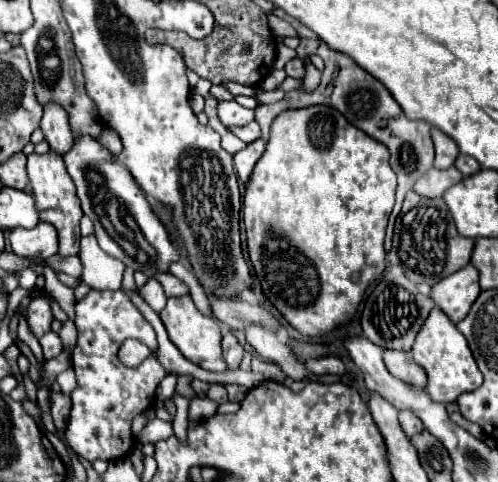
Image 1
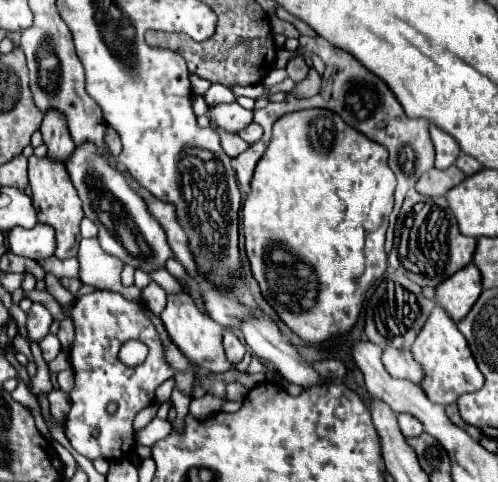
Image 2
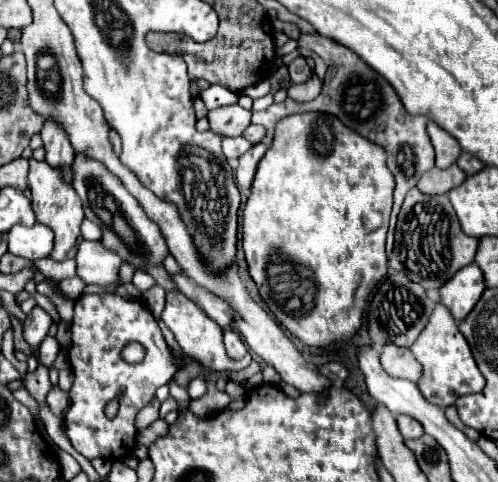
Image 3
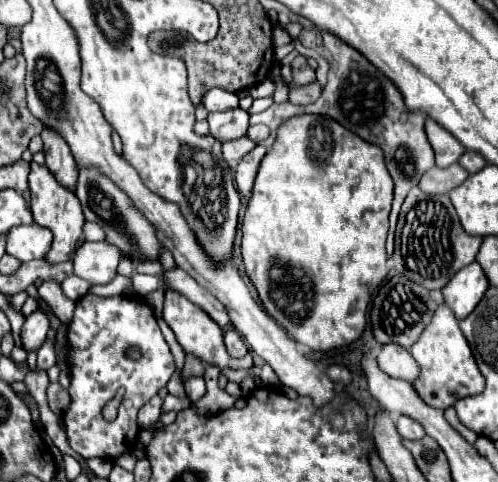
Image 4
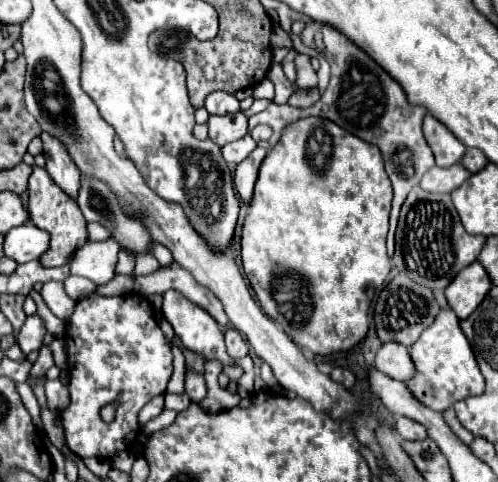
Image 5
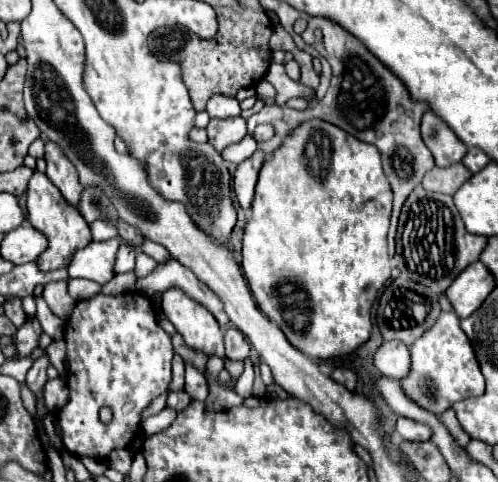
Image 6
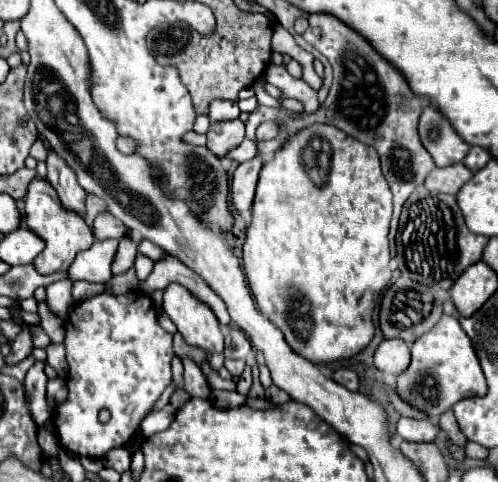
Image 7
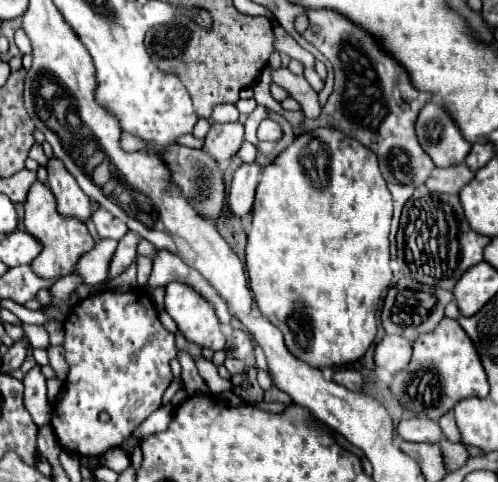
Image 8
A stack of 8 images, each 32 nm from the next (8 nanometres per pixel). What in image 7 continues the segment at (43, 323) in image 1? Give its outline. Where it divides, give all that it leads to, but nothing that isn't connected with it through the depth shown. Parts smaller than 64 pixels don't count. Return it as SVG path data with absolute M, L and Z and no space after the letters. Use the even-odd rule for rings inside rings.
M22 326L20 334L18 334L16 340L12 342L12 354L6 358L6 362L8 362L8 364L16 364L16 362L24 360L32 350L34 350L32 330L30 330L30 326Z

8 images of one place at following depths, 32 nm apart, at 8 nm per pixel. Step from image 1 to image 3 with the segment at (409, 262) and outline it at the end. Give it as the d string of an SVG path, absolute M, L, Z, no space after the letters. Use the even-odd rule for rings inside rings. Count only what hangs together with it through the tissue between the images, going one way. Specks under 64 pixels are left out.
M412 188L402 204L396 224L396 242L390 254L390 268L404 272L412 282L424 288L440 288L450 276L474 260L478 238L466 236L460 230L454 208L448 196L426 196Z

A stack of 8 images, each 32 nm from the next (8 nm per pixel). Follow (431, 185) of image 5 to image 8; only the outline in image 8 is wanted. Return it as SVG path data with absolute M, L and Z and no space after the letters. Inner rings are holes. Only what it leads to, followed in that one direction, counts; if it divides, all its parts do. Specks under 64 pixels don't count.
M456 164L450 168L434 168L426 180L426 188L432 192L458 194L464 184L474 178L474 172L466 168L466 164Z

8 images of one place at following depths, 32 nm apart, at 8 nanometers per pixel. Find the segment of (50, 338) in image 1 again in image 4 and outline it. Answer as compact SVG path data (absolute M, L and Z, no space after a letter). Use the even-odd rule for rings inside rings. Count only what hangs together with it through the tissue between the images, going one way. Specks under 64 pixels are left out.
M46 340L40 348L38 348L38 366L36 368L52 368L56 364L56 342L54 340Z

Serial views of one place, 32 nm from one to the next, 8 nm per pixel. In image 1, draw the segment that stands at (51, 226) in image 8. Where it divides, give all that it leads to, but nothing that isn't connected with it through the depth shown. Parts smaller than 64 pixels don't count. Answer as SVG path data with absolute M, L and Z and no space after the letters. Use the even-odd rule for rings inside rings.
M52 152L30 154L28 156L28 178L32 184L32 194L36 196L36 210L40 214L40 220L50 222L58 230L58 240L60 240L58 254L60 256L78 254L78 248L80 248L80 226L78 226L78 222L82 216L82 208L80 208L80 200L76 196L76 188L72 184L72 178L68 176L68 172L64 168L62 156L52 156Z

